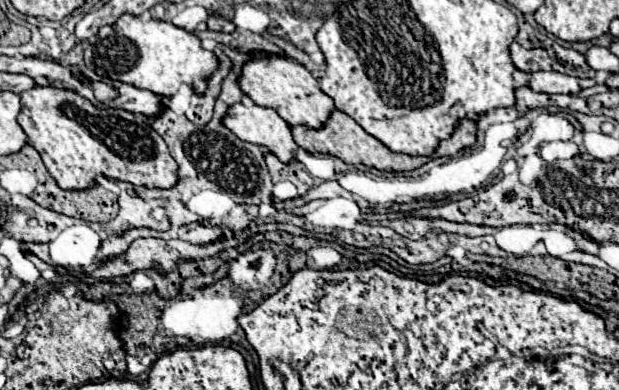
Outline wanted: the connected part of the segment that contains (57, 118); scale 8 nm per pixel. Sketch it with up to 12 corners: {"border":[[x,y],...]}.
{"border":[[71,90],[19,96],[61,188],[97,174],[149,188],[177,164],[143,114]]}

